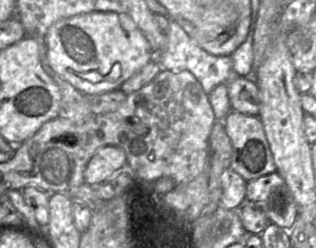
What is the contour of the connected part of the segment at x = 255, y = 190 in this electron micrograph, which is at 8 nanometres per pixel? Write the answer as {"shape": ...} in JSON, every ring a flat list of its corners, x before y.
{"shape":[[275,171,246,183,245,199,262,210,270,223,290,231,297,205,284,179]]}

